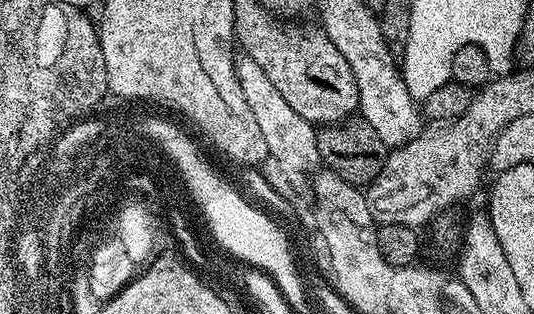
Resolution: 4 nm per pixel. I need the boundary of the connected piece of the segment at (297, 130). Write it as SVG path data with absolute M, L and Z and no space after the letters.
M243 58L243 61L238 61L237 71L241 81L241 90L245 94L245 102L249 102L249 110L253 110L253 118L257 118L257 130L265 137L266 155L270 159L271 156L275 159L276 166L285 175L292 176L295 180L303 180L308 175L308 179L321 164L316 125L309 123L305 118L301 118L301 114L297 114L297 110L293 110L293 106L289 106L289 102L285 102L285 98L281 98L277 86L273 86L273 82L269 82L265 70L261 70L261 66L257 66L257 62L253 62L250 58Z

